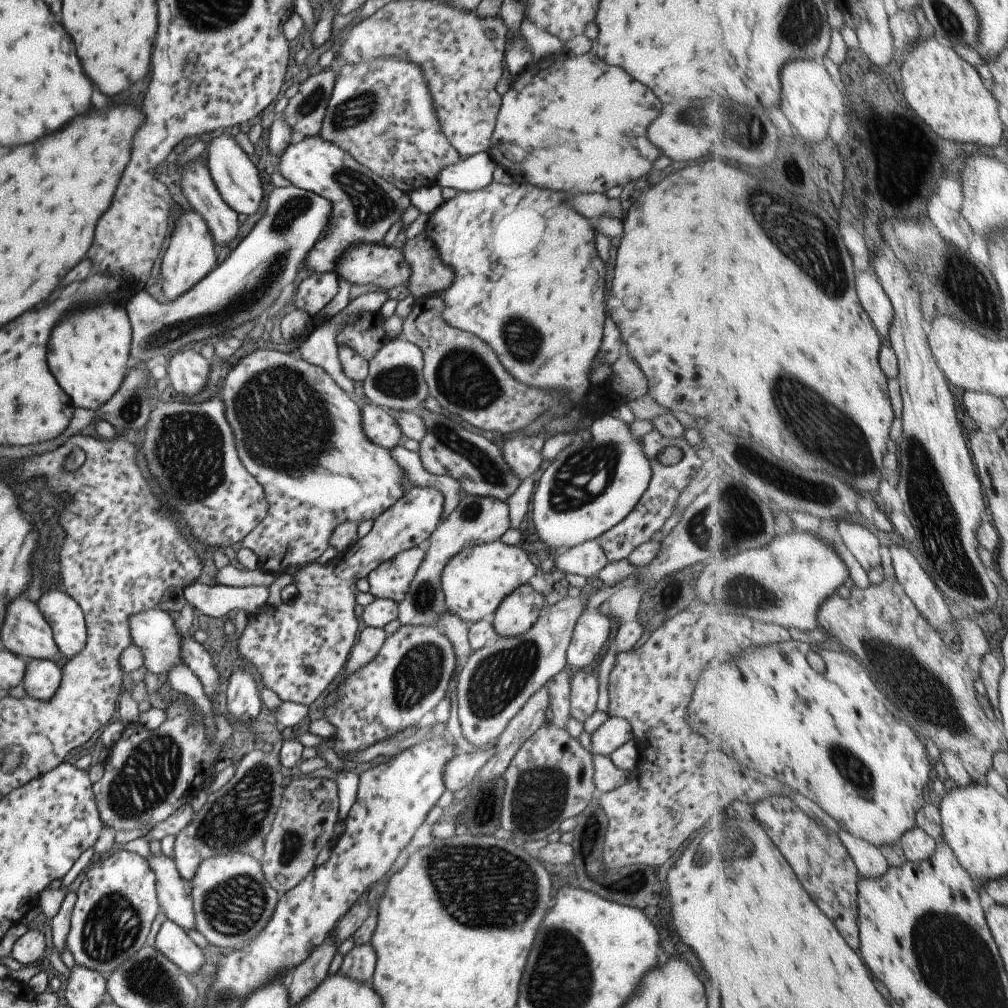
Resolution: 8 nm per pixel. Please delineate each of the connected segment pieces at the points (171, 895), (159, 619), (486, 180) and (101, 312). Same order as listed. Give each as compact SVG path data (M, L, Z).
M161 853L159 856L152 855L148 862L157 877L157 900L165 916L185 931L196 930L197 915L195 914L193 897L186 892L187 883L180 877L173 858L166 858Z
M155 607L133 615L129 621L135 646L141 649L146 669L154 674L166 674L174 666L184 665L182 634L170 614Z
M481 153L446 166L437 177L442 188L458 192L473 192L486 188L493 182L496 165L491 156Z
M116 300L116 304L112 302L96 310L86 310L84 314L60 322L60 326L56 326L52 334L48 364L58 384L66 390L76 408L100 408L116 395L126 378L131 354L132 328L126 316L127 311L124 310L125 306L124 302Z

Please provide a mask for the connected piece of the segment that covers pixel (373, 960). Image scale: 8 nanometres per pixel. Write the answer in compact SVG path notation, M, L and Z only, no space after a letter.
M370 942L356 945L344 957L344 962L338 971L343 975L359 981L371 982L377 964L377 953Z

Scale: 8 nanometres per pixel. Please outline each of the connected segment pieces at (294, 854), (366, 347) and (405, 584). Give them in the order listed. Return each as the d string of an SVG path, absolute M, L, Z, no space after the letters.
M291 777L260 858L268 883L280 894L295 888L317 867L318 854L332 840L339 822L339 795L336 784L326 778Z
M380 310L359 311L357 314L345 318L343 327L336 332L335 344L338 347L347 347L356 352L364 361L370 361L391 338L384 330L385 319Z
M425 546L401 551L397 556L380 564L367 577L370 593L376 599L400 603L409 592L409 585L425 556Z

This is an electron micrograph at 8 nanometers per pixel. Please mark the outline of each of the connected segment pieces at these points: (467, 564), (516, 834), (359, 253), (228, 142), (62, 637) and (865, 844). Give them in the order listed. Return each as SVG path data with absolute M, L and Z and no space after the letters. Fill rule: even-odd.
M495 541L488 545L467 548L452 558L441 577L448 612L458 615L468 624L491 618L504 598L517 587L528 584L536 572L537 566L532 564L522 546L507 546L501 541Z
M547 723L543 725L524 745L510 762L503 775L505 790L502 798L501 828L519 843L545 840L559 830L560 824L572 817L578 817L597 794L592 754L588 753L578 739L573 738L566 729L558 729Z
M359 245L347 251L334 270L351 284L389 289L408 282L412 268L400 249L385 245Z
M220 134L208 144L208 166L212 181L216 184L222 199L236 213L251 215L258 210L264 197L258 170L249 158L249 152L238 145L235 136Z
M63 590L46 591L37 606L51 627L59 652L68 659L80 654L87 644L87 627L80 606Z
M842 830L839 836L848 848L852 859L855 860L864 878L881 878L891 870L892 867L888 858L882 853L880 847L846 830Z

